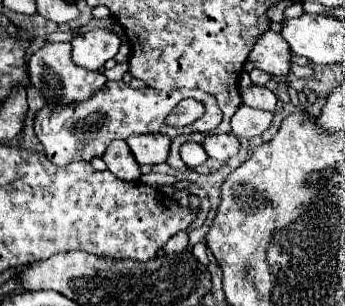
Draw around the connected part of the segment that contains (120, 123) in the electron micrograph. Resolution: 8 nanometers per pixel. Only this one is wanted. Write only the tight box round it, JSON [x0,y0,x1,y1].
[35,81,221,167]

